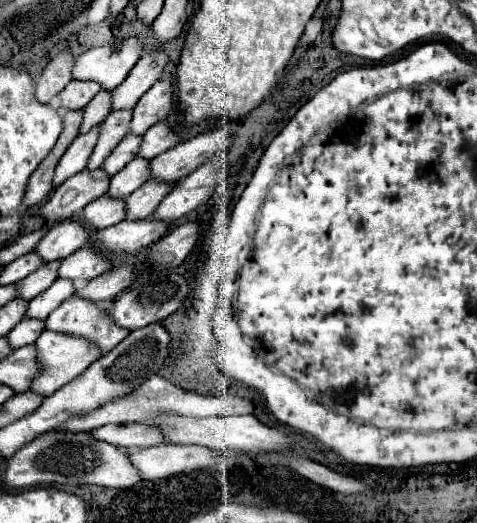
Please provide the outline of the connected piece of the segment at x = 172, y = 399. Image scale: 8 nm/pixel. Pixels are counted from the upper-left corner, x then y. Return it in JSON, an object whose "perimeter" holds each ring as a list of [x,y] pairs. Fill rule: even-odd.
{"perimeter":[[[151,375],[145,383],[141,383],[141,387],[133,389],[129,395],[123,395],[119,399],[113,399],[109,403],[105,403],[103,407],[97,407],[89,413],[77,415],[67,419],[59,429],[61,431],[69,431],[69,433],[89,433],[101,425],[109,425],[109,423],[133,423],[133,421],[145,421],[155,417],[161,411],[171,411],[177,415],[193,415],[193,417],[213,417],[213,415],[243,415],[243,413],[251,413],[253,405],[247,399],[241,397],[233,397],[233,395],[219,395],[219,397],[203,397],[197,393],[187,393],[179,387],[175,387],[173,383],[169,383],[167,379],[159,377],[159,375]]]}

